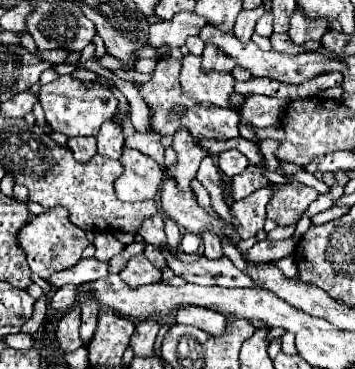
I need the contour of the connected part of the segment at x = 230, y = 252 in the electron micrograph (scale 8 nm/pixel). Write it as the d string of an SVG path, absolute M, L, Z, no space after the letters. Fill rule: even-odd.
M223 237L221 239L221 245L224 255L227 256L233 262L233 264L235 264L236 268L239 268L239 270L245 272L247 263L240 255L237 248L232 245L231 241L227 237Z

